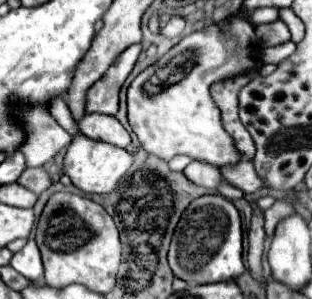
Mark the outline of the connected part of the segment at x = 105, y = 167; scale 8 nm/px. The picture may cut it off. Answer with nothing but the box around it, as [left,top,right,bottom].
[63,134,133,194]

